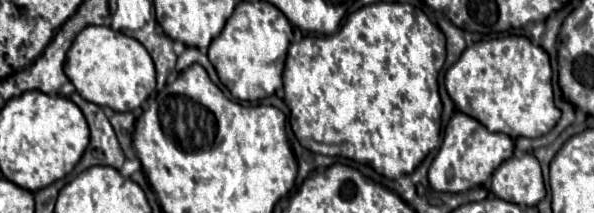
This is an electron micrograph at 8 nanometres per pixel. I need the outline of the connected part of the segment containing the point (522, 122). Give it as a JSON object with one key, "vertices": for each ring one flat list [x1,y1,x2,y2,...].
{"vertices":[[505,36,473,44,447,70,445,88,461,112,473,116,491,132,503,132,511,138,539,138,561,116,553,102,549,54,525,36]]}

